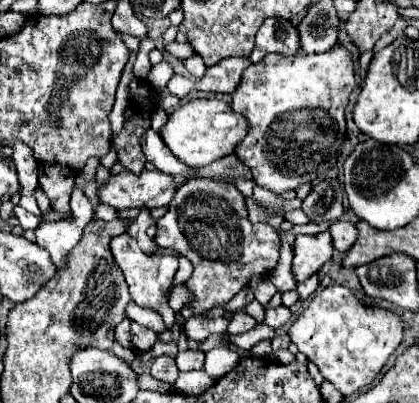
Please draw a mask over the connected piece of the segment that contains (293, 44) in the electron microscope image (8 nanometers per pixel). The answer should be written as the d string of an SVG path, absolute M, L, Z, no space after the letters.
M266 18L256 34L256 46L250 54L250 62L260 62L266 54L298 54L300 36L296 26L286 18Z

